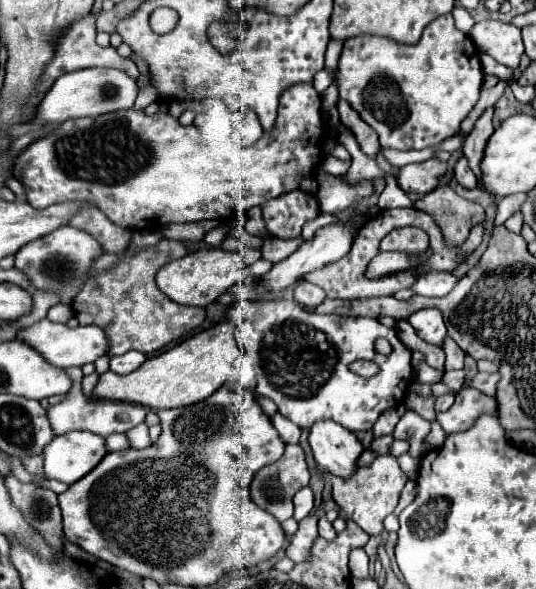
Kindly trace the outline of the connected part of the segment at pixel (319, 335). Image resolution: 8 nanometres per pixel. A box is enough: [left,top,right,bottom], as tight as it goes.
[227,299,413,431]

